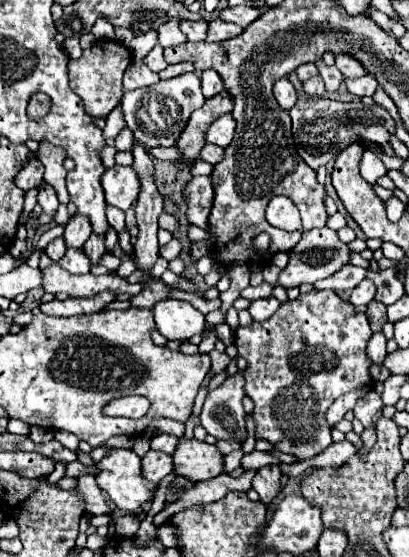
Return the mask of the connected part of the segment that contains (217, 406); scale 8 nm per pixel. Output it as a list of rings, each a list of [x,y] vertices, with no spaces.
[[[237,373],[231,379],[223,381],[221,387],[211,391],[205,399],[201,411],[201,425],[209,435],[223,441],[241,443],[245,437],[245,411],[241,405],[243,377]]]

